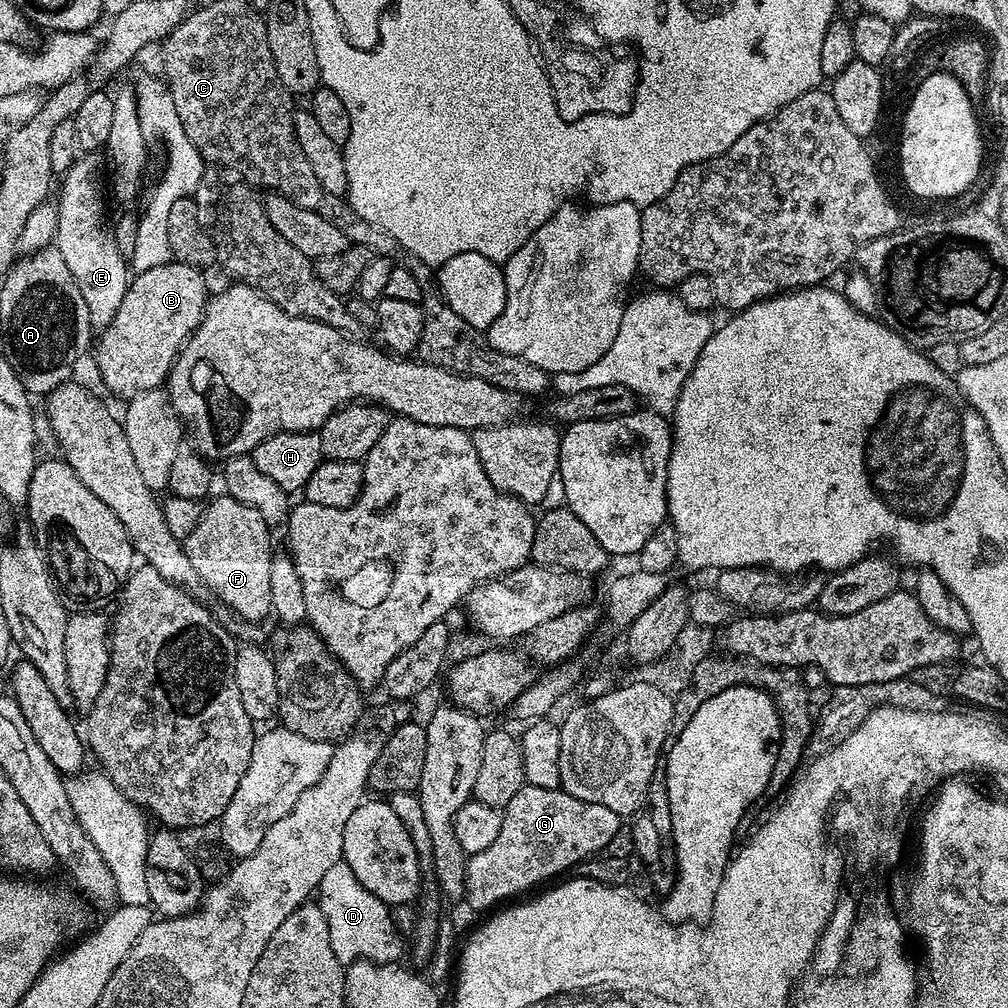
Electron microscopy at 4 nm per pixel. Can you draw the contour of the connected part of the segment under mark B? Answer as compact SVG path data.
M169 262L131 277L118 314L114 314L94 344L100 380L114 395L131 398L159 389L167 381L173 362L208 307L210 291L204 276L194 266Z

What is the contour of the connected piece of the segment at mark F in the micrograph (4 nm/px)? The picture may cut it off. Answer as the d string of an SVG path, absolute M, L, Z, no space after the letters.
M221 494L212 505L205 507L198 526L182 541L182 547L197 570L207 591L221 600L225 609L231 610L244 620L264 620L272 612L270 598L270 562L274 555L270 525L250 506L238 502L232 496Z

